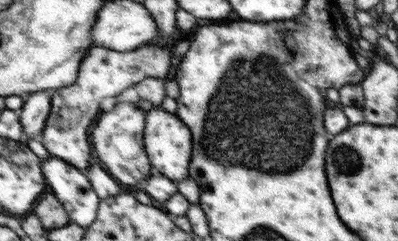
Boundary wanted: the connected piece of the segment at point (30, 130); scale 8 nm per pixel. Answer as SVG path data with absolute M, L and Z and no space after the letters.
M36 92L25 100L28 102L21 107L20 118L24 124L25 139L32 140L32 138L42 135L46 128L52 112L51 98L48 98L44 92Z

